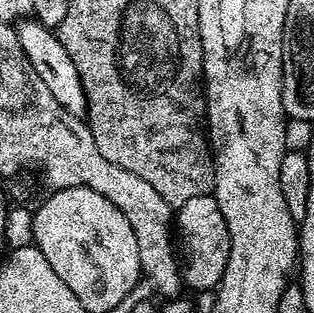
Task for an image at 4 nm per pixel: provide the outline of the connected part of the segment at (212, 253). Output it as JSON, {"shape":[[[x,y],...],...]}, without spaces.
{"shape":[[[211,194],[200,198],[188,198],[176,212],[176,240],[180,245],[180,267],[187,289],[199,288],[206,292],[217,289],[222,281],[224,270],[228,266],[230,253],[230,235],[220,214],[220,206]]]}

